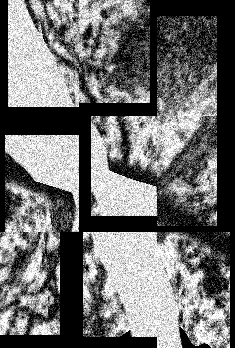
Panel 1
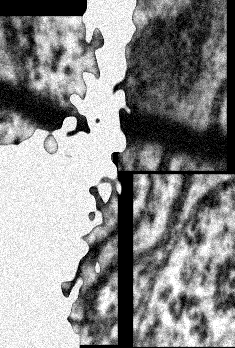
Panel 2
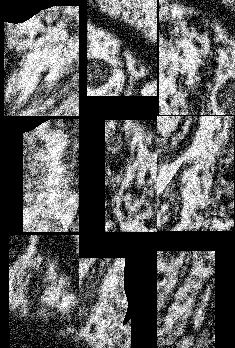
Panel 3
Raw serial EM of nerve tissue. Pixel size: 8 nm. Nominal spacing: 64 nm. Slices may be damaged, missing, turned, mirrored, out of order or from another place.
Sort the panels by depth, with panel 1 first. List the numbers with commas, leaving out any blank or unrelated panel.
1, 2, 3

